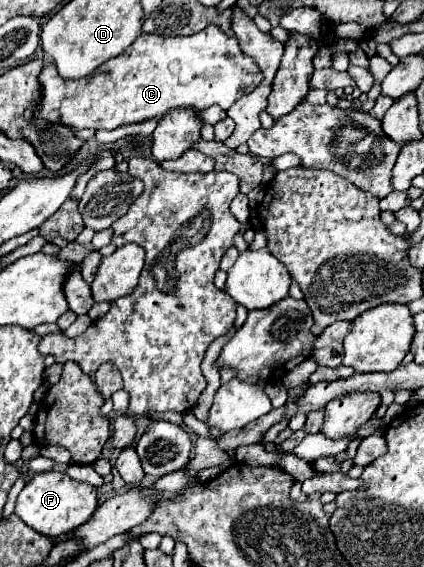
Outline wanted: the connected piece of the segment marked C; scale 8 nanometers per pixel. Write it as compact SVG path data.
M215 25L189 37L141 33L123 55L109 59L103 71L79 81L65 81L59 77L55 65L47 65L39 75L41 101L35 109L25 109L25 119L43 119L71 129L111 131L153 119L173 107L195 107L203 111L211 105L221 105L221 109L227 111L239 97L255 89L261 79L255 61L241 53L239 41L227 37Z

